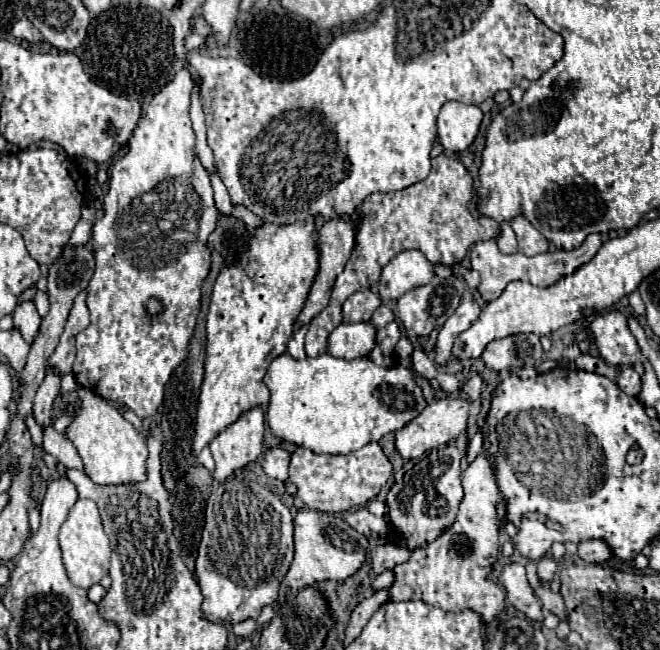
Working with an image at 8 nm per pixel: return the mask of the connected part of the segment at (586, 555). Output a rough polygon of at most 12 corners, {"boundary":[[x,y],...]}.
{"boundary":[[603,539],[579,543],[577,555],[587,563],[603,563],[613,553]]}

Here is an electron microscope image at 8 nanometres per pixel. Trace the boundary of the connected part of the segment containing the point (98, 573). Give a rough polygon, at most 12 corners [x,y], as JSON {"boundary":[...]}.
{"boundary":[[79,499],[59,531],[73,585],[107,575],[111,547],[97,503]]}

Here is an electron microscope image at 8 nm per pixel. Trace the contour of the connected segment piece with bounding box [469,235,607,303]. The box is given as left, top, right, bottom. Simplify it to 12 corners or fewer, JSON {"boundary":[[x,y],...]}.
{"boundary":[[607,235],[579,249],[505,255],[497,241],[471,247],[479,295],[495,301],[507,283],[551,287],[589,263]]}

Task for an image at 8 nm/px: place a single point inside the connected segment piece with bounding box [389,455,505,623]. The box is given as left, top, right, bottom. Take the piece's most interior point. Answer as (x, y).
(453, 572)

